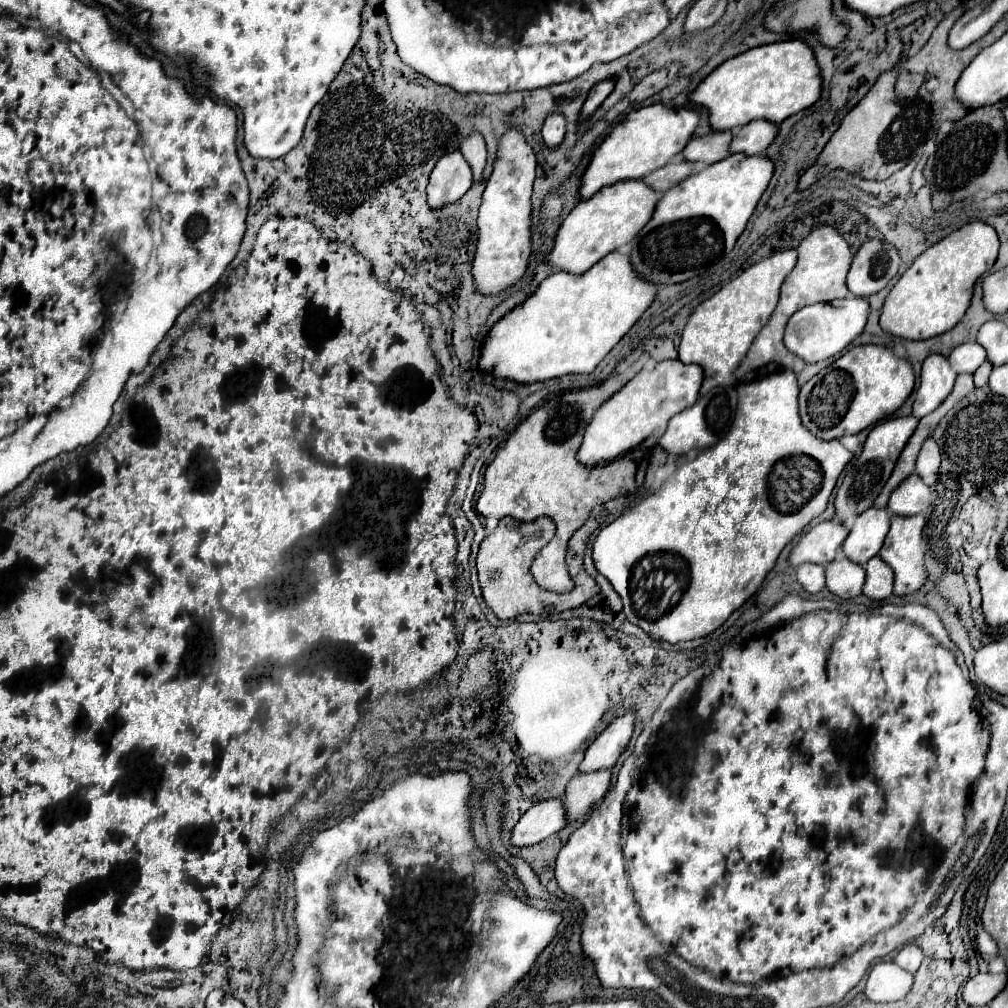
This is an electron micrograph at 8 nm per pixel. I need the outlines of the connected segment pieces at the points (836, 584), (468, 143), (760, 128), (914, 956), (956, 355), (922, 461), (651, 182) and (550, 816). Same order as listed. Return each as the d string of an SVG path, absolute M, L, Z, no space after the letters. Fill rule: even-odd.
M841 557L827 565L825 577L827 577L827 589L833 595L837 595L841 599L851 599L851 597L857 597L863 589L865 569L857 563Z
M473 131L473 135L467 135L461 143L461 153L473 169L473 181L477 181L483 173L485 159L487 159L487 149L485 149L483 135L479 131Z
M751 121L743 125L731 139L729 153L761 155L777 135L777 125L767 121Z
M915 943L905 945L905 947L895 955L895 963L897 963L899 967L911 971L911 973L915 973L915 971L919 969L921 961L923 961L923 951L921 951L921 947L917 947Z
M963 343L949 355L949 363L955 373L975 373L985 359L985 349L979 343Z
M929 437L929 439L923 443L921 453L919 453L919 457L917 457L917 475L921 475L921 477L933 475L933 473L939 469L939 461L941 461L939 445Z
M675 161L675 163L671 163L671 165L665 165L665 167L657 169L657 171L651 171L649 175L643 177L643 181L645 181L645 185L649 185L653 191L663 193L663 191L667 191L669 187L677 185L679 181L683 181L683 179L691 173L691 169L693 169L693 163Z
M559 797L545 799L523 813L523 817L513 829L511 843L517 847L535 845L551 837L553 833L559 833L565 825L567 825L567 815L563 799Z

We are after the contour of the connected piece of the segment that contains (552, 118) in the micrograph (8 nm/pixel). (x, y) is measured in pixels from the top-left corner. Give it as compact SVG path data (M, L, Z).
M551 113L545 119L541 135L543 135L543 141L549 147L557 147L563 141L563 135L565 135L565 117L561 113Z

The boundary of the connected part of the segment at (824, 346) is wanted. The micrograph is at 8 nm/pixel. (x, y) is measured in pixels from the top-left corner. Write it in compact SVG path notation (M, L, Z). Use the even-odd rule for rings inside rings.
M845 297L845 299L835 299L831 303L817 303L803 307L787 323L785 345L791 353L805 359L805 363L825 361L841 353L845 347L851 345L855 337L861 335L867 323L867 313L869 313L869 303L863 297Z

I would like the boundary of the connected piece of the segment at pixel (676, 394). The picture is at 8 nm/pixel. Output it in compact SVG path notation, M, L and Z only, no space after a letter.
M661 361L653 371L639 371L621 391L607 399L595 413L583 435L583 443L577 449L577 461L585 467L607 465L625 451L643 443L655 429L679 411L691 407L697 401L703 381L703 369L699 365L683 365L681 361Z

